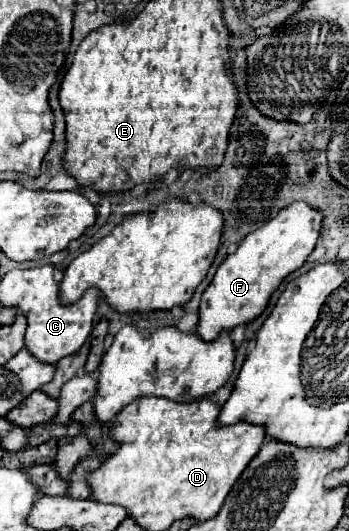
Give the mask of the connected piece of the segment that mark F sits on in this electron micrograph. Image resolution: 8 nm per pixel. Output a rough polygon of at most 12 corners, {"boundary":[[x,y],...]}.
{"boundary":[[303,201],[249,233],[205,289],[195,333],[257,319],[315,249]]}

